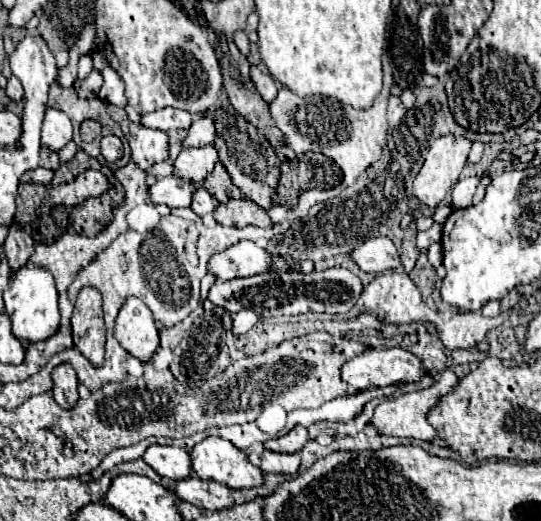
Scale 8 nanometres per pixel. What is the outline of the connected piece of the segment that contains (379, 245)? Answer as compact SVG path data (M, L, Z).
M376 237L358 243L352 249L350 259L366 273L384 273L388 269L400 267L400 257L388 237Z

